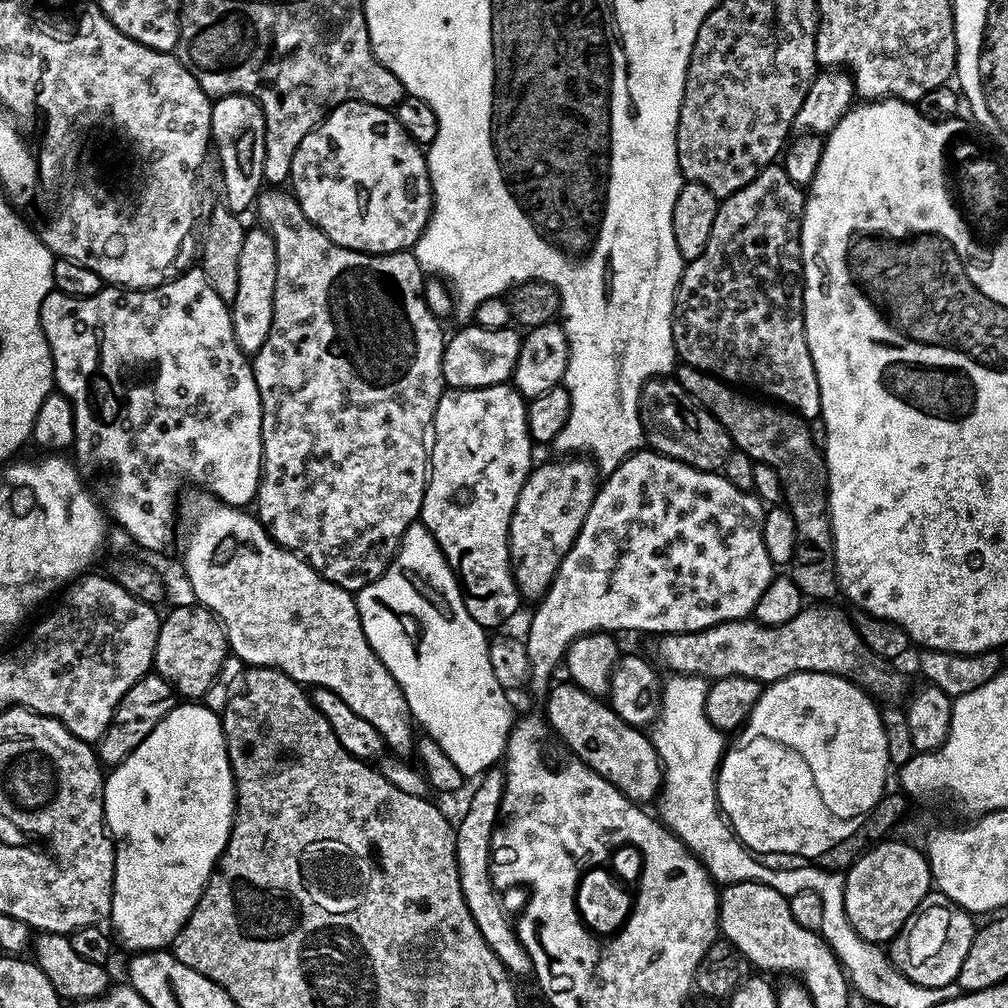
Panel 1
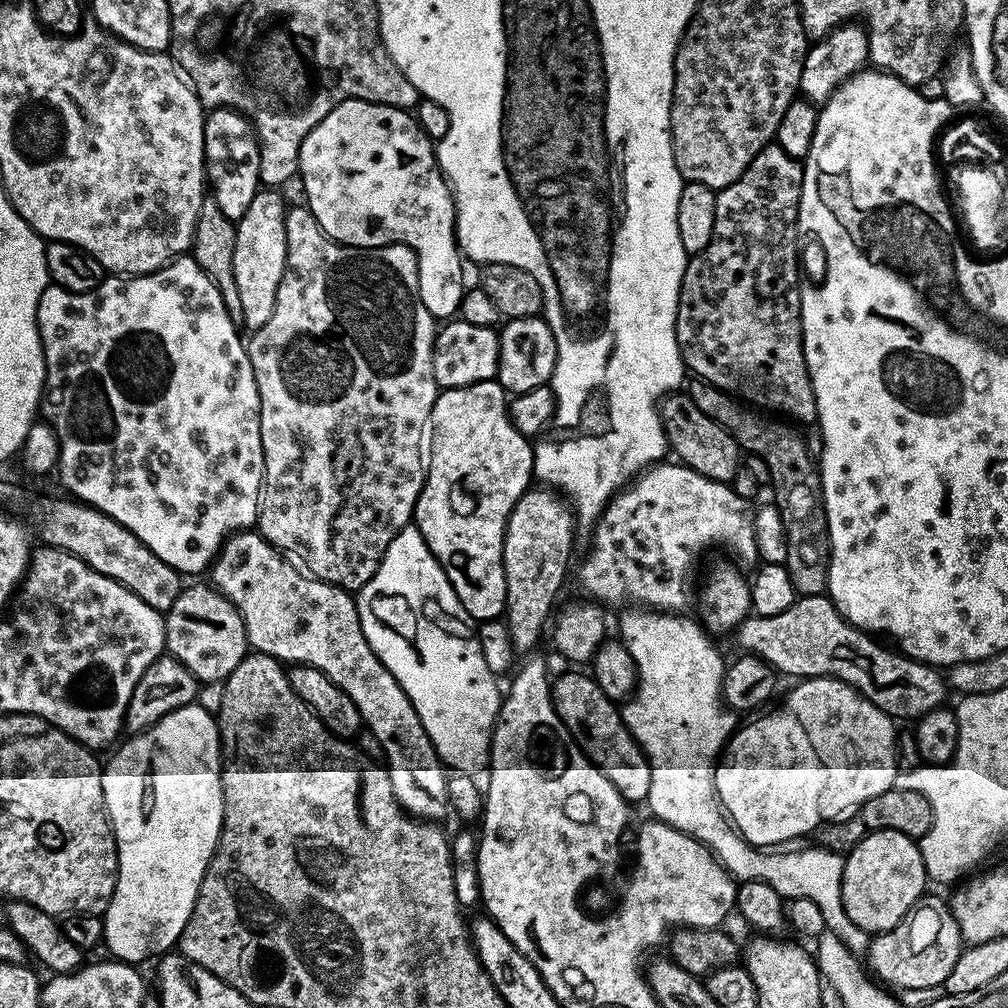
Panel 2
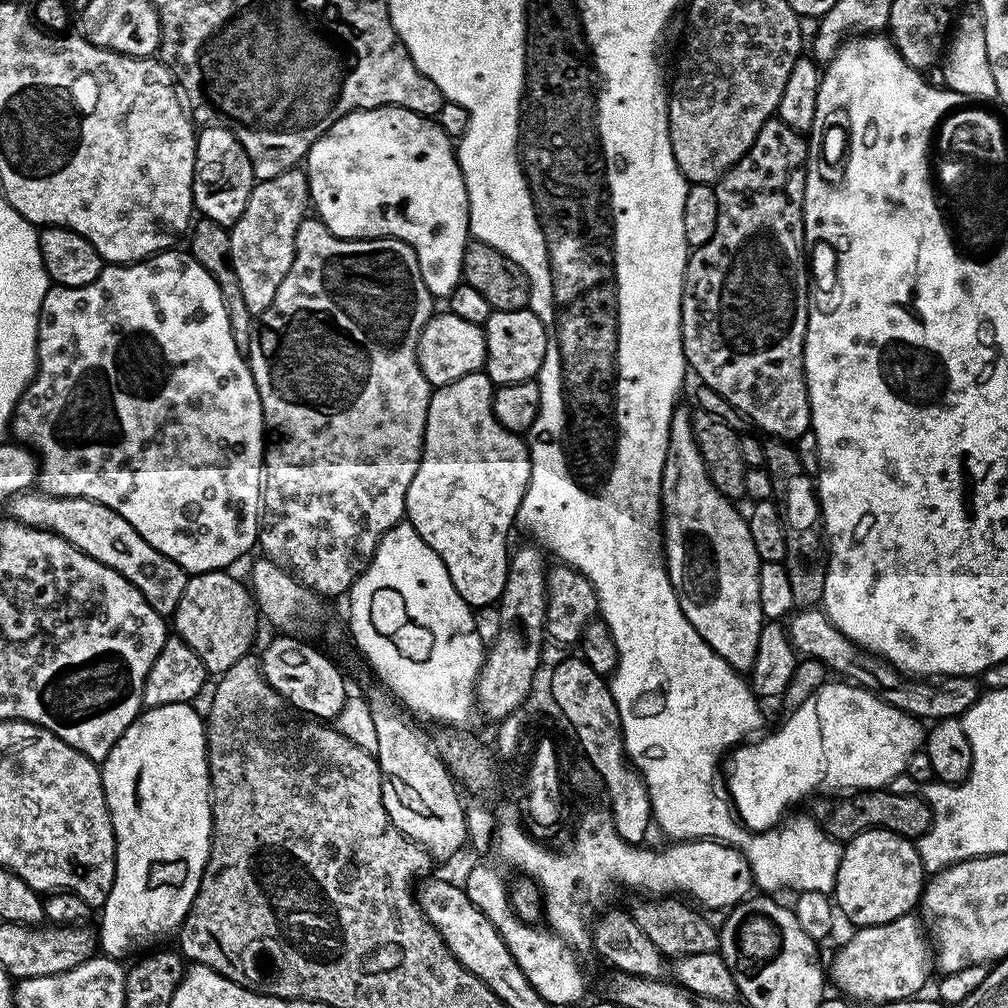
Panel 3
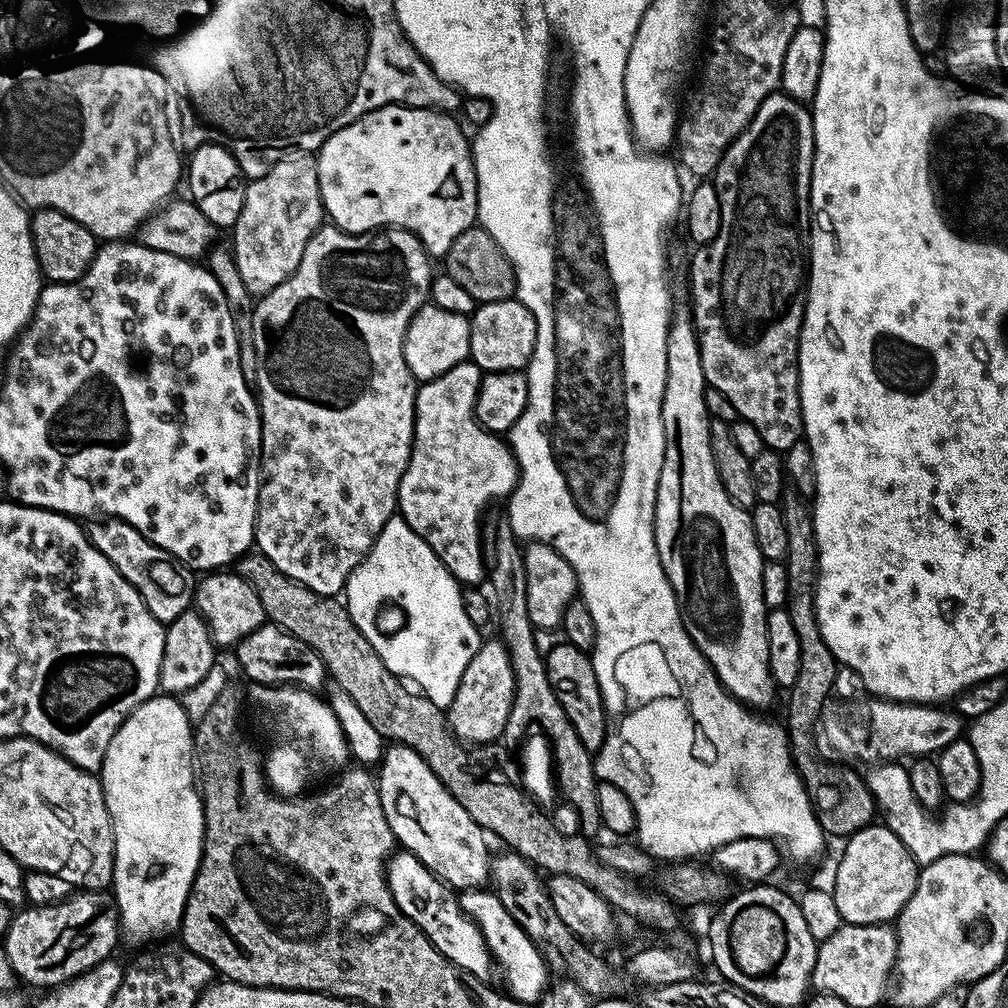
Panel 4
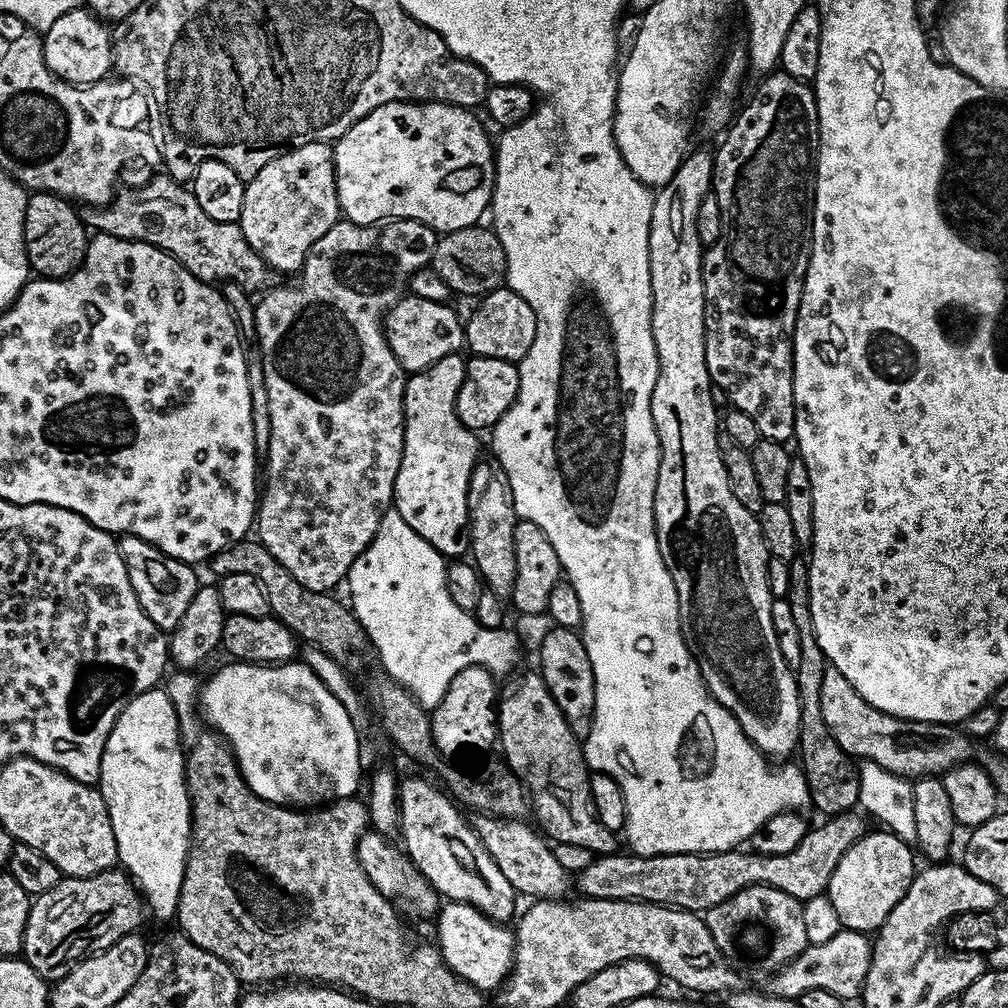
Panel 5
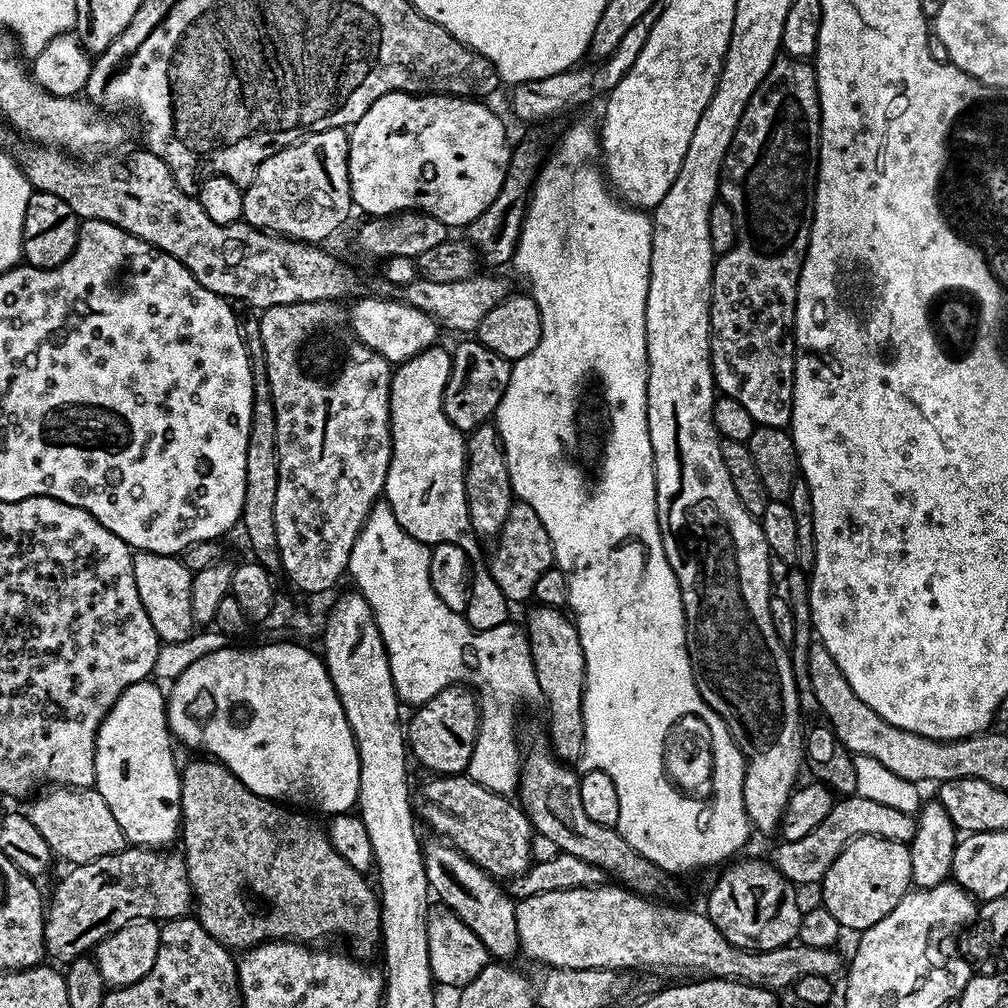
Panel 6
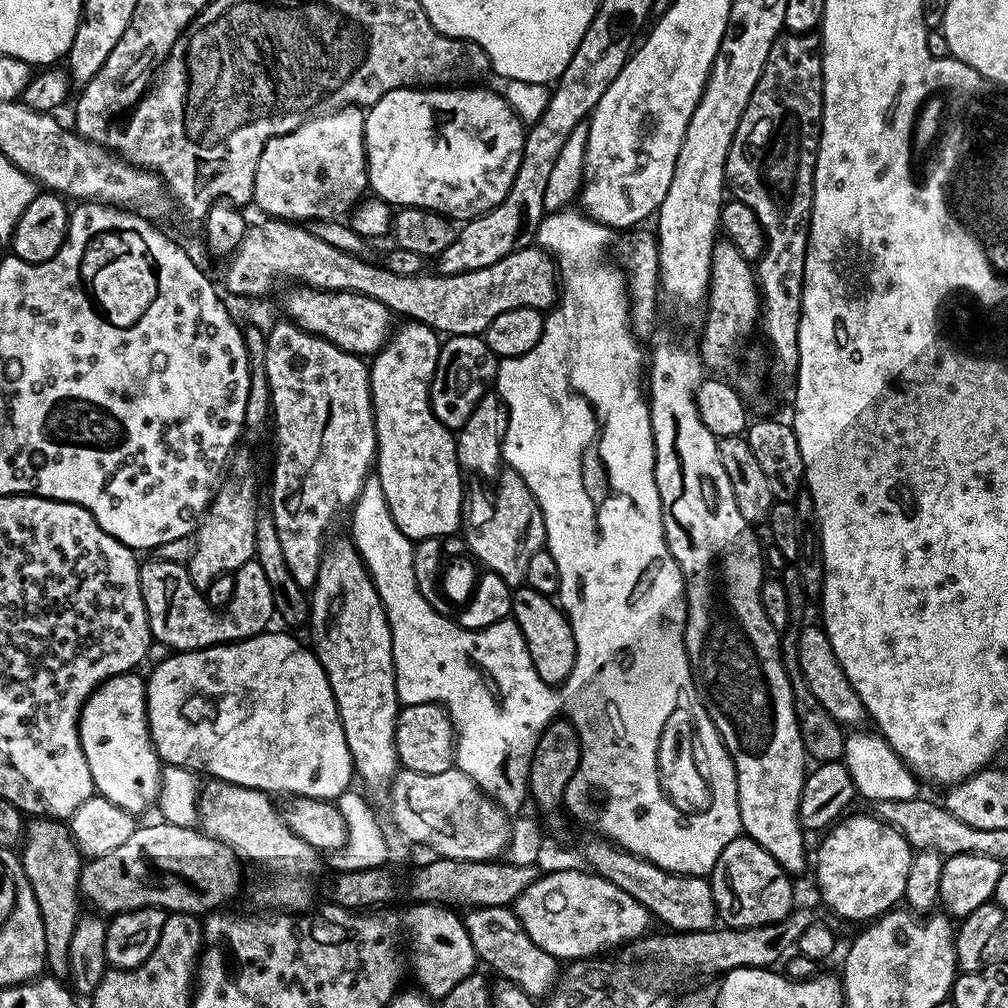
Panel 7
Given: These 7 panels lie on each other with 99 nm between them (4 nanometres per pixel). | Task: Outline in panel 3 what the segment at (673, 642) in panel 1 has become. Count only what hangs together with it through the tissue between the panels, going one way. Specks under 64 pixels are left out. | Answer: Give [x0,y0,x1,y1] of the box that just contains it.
[786,607,982,722]

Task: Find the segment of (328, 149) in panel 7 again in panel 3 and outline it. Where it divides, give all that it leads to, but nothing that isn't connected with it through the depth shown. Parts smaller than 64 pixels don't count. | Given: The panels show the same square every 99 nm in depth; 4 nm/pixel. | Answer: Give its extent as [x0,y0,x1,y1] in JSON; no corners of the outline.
[230,166,310,314]

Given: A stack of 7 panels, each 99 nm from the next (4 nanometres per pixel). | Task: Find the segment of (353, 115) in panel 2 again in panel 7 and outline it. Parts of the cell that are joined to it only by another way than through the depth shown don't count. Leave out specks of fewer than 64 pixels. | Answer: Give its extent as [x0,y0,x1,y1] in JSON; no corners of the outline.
[364,86,525,222]

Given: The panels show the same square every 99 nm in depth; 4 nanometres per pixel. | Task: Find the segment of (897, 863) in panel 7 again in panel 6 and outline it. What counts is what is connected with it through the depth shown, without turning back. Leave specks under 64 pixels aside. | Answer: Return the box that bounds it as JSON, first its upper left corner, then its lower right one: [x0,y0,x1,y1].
[822,836,912,934]

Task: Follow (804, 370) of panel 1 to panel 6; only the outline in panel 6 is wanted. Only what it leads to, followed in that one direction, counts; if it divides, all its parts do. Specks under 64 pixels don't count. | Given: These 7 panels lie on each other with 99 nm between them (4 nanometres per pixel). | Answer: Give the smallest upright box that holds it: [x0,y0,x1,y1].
[710,58,820,428]

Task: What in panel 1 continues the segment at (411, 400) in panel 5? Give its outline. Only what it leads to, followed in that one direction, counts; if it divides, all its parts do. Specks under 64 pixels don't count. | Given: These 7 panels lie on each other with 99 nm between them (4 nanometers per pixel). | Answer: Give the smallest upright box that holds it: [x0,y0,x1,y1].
[419,383,534,630]

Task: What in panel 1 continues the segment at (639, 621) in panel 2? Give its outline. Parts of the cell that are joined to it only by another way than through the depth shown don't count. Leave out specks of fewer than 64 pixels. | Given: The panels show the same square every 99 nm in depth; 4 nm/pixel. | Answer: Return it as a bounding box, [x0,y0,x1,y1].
[650,674,740,885]

